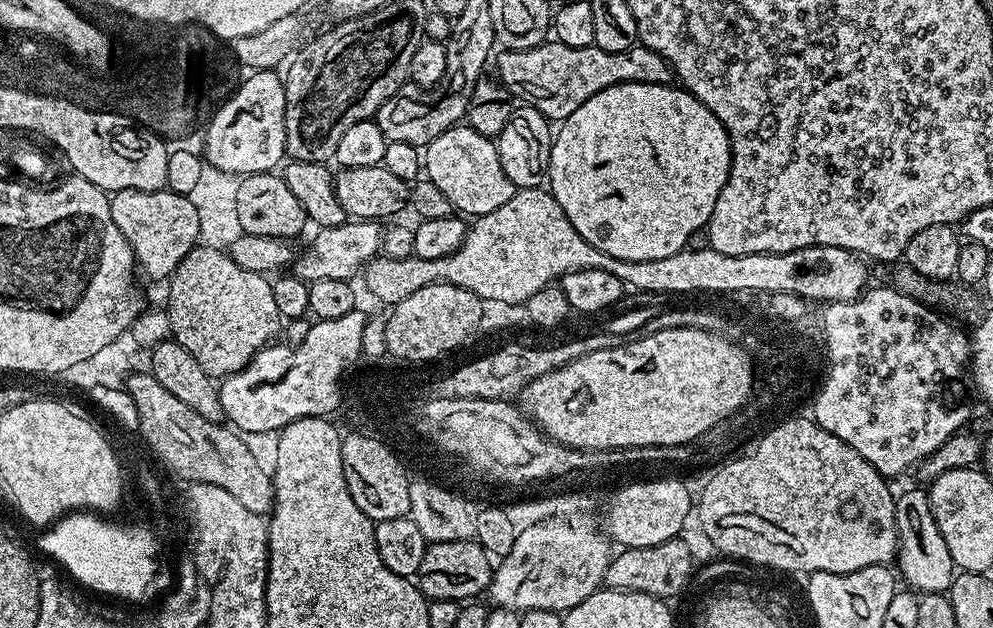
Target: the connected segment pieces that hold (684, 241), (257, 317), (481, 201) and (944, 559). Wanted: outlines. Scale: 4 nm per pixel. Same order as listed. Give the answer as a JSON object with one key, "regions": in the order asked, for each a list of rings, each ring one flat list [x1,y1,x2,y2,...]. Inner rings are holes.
{"regions":[[[619,84,610,86,594,98,586,98,574,114,570,114,555,129,552,142,552,153,548,163,547,183,550,185,552,197,562,206,566,218,598,250,610,254,614,258,622,258,630,262,646,262,650,258,670,258,670,254,678,254,682,249,689,247,692,235,707,225,709,218,714,214,714,202,718,202,718,194,722,194,722,186,726,186,726,178,730,174,732,165,732,147,728,141,726,130,714,114,698,98,694,98,683,87,672,84]],[[197,246,182,258,182,262,167,281,168,304,166,311,172,327,171,339,194,354,194,362,213,378,233,376,241,372,252,360,252,355,273,343,282,328,282,317,278,306,274,306,272,280,265,274,254,274,254,270,242,270,238,262,222,248]],[[467,126,448,128,430,141,422,152,422,168,426,179,434,182,434,186,450,198,453,209,468,218,485,216,498,210,498,206,510,202,518,190,510,178,506,178,506,170,502,170,496,140]],[[922,487,912,488,895,497,896,502,896,559,900,564,899,575,909,589,920,594,929,592,947,593,952,586,954,565,950,558,950,550,946,546,946,538,938,530,934,522,932,507,928,501,928,493]]]}

